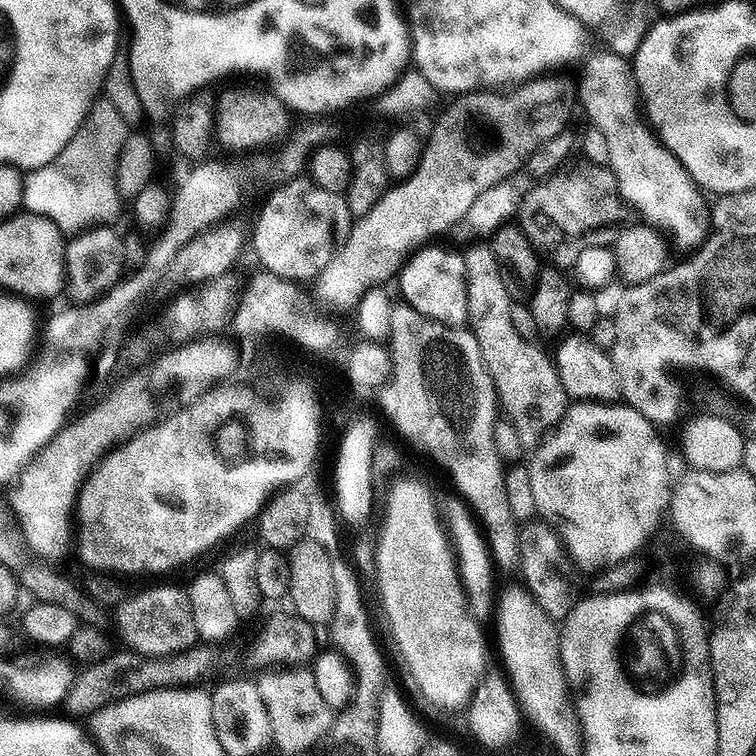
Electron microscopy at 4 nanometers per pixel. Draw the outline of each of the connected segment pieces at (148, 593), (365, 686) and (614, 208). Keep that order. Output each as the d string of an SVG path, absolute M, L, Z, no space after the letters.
M181 585L152 586L117 605L118 628L131 651L145 656L167 656L197 643L194 610L190 610L188 591Z
M333 559L332 569L334 570L334 590L336 591L336 605L334 614L330 621L332 628L331 647L340 652L348 665L354 670L354 691L352 700L344 708L335 713L332 729L336 731L336 736L348 736L348 740L356 740L356 744L376 744L376 731L378 730L378 702L380 694L386 687L384 681L384 656L380 653L380 648L376 645L376 636L372 633L372 624L368 621L368 608L364 605L364 596L362 593L361 581L353 569L353 565L347 559Z
M583 158L577 160L577 164L565 163L543 178L537 179L526 194L526 198L522 198L518 223L520 229L526 234L526 238L530 238L530 242L538 250L560 248L567 240L576 240L587 232L596 232L607 224L616 224L624 216L626 201L620 192L620 186L614 178L612 169L603 164L592 164Z

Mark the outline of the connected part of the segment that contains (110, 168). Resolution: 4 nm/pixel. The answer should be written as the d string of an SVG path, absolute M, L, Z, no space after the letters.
M97 98L86 114L82 126L62 146L58 158L46 166L25 171L23 207L42 218L50 218L66 234L83 232L85 228L112 226L120 216L122 197L116 185L118 156L126 142L130 125L118 114L116 107Z

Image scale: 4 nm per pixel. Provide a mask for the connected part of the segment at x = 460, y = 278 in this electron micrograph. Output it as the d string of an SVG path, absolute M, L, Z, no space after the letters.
M424 246L411 253L399 269L398 280L400 278L403 303L418 310L418 314L448 324L452 328L467 325L468 295L463 255L459 251L451 252L448 248L432 247L436 246Z

